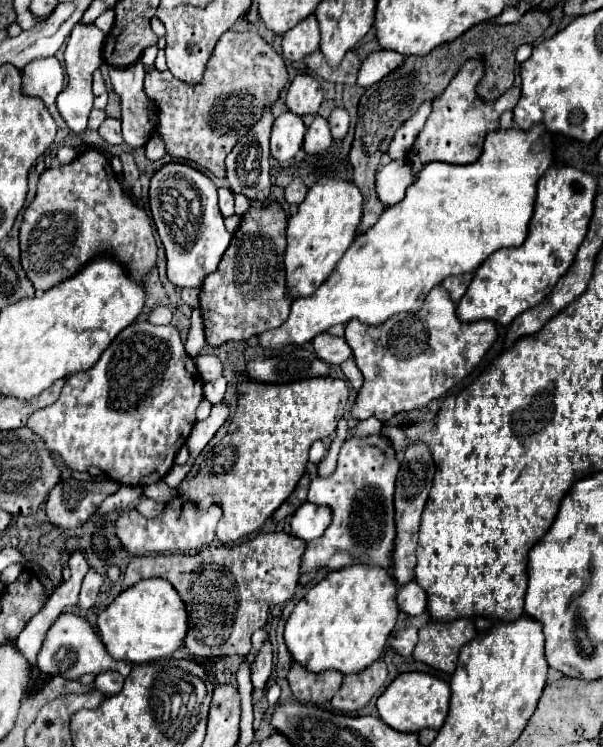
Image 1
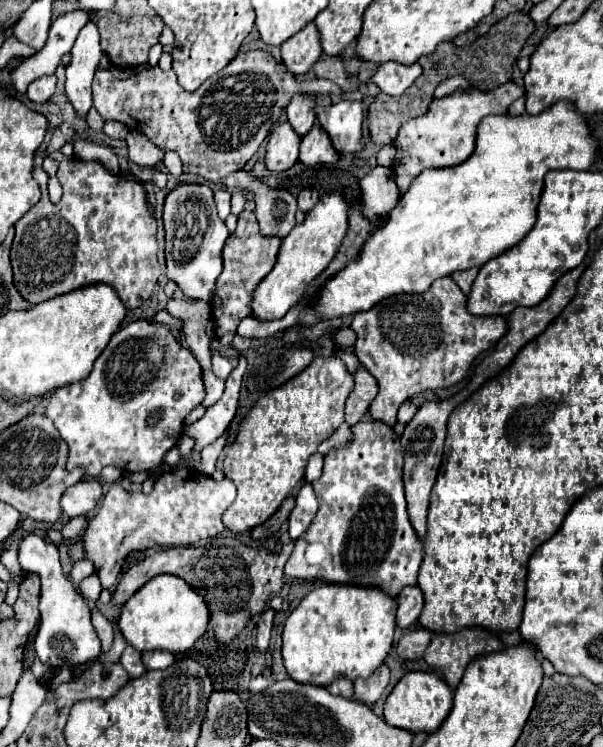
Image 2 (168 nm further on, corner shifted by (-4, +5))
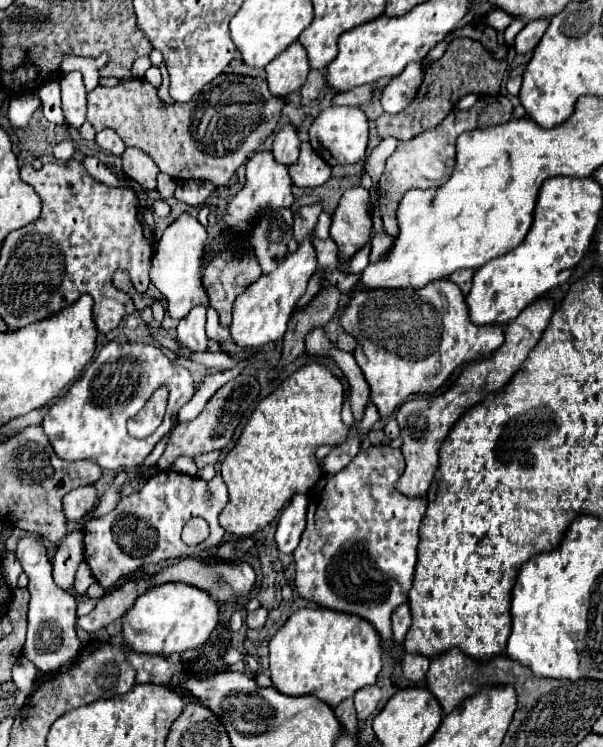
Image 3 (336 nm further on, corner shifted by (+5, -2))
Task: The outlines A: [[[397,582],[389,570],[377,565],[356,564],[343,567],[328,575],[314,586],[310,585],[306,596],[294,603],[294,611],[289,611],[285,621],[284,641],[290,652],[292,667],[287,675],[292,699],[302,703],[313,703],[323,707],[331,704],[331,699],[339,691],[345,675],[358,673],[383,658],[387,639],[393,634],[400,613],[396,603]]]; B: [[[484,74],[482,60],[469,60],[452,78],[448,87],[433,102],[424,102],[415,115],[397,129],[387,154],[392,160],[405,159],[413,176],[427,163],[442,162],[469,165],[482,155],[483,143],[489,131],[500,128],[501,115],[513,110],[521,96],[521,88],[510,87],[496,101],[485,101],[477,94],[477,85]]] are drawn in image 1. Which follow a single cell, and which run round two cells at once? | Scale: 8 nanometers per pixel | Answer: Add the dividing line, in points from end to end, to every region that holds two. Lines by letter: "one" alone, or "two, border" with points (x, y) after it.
A: two, border (293, 664), (300, 664), (311, 672), (321, 672), (329, 669), (337, 670), (344, 676)
B: two, border (433, 102), (427, 119), (405, 154), (405, 158)

